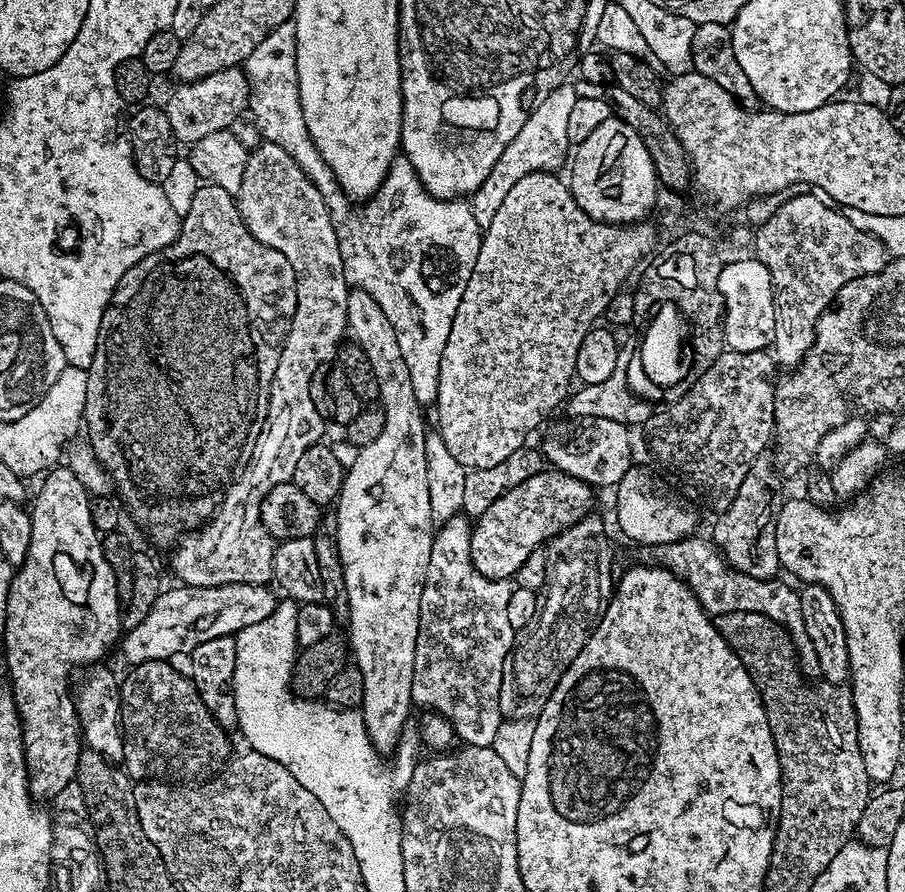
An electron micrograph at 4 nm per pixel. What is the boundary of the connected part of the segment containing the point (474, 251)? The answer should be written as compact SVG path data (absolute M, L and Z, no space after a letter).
M287 20L286 22L282 22L282 26L270 30L270 34L266 34L266 38L262 38L258 50L254 50L254 54L250 54L250 58L244 61L242 67L250 85L250 116L252 112L253 118L256 119L257 130L264 135L263 139L267 143L273 144L274 146L282 146L282 150L286 150L286 154L290 154L290 158L294 158L294 162L298 162L298 166L302 166L302 170L311 178L316 189L324 196L324 202L336 227L336 237L340 240L340 254L344 263L344 279L348 281L352 288L361 288L366 294L370 294L370 298L374 298L374 302L378 302L378 306L382 306L382 314L386 314L386 318L390 318L390 326L394 326L394 330L398 334L398 346L402 346L402 358L406 358L406 370L410 370L410 386L414 386L414 398L418 398L418 402L422 406L435 405L436 395L438 394L438 370L442 362L442 350L446 350L446 338L450 338L450 326L454 322L454 314L458 310L458 302L462 302L462 290L466 290L466 282L470 282L470 274L474 270L474 262L478 262L478 250L480 249L482 239L482 229L480 229L474 220L471 203L464 198L458 200L439 200L431 196L422 186L422 182L418 178L414 166L410 166L408 159L403 154L400 154L392 161L392 167L388 170L388 177L384 179L382 186L376 191L375 196L371 197L361 207L365 207L361 212L355 212L351 208L353 205L350 203L349 197L341 192L340 186L337 184L334 174L330 170L330 166L326 166L326 162L318 154L318 150L314 146L314 142L310 138L310 134L306 128L306 118L302 114L302 102L298 94L295 23L292 20Z

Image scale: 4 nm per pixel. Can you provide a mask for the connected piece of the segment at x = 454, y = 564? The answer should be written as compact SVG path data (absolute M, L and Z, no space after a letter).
M461 514L450 518L435 529L430 550L430 566L426 570L426 582L420 603L418 642L414 650L414 678L412 702L424 710L444 716L452 723L452 729L465 745L474 748L491 748L498 734L500 691L502 674L508 653L512 650L514 629L506 618L506 606L510 606L510 594L514 584L511 579L491 580L478 572L472 561L472 524Z

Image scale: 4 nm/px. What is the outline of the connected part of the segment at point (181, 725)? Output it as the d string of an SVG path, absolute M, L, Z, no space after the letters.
M151 660L129 667L128 677L120 680L120 725L124 727L123 767L133 781L162 780L165 782L205 781L216 775L233 755L229 733L206 710L191 679L171 663Z

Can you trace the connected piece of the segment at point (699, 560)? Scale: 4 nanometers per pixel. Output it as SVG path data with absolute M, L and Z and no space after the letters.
M700 534L687 536L684 540L669 544L649 544L639 549L645 565L664 568L673 572L678 579L684 581L698 602L709 614L721 612L757 612L780 624L792 637L793 644L801 653L812 651L812 643L806 634L806 626L802 622L802 602L800 593L794 587L783 584L780 578L759 580L750 578L750 574L742 574L728 565L724 555L711 539L703 540Z

